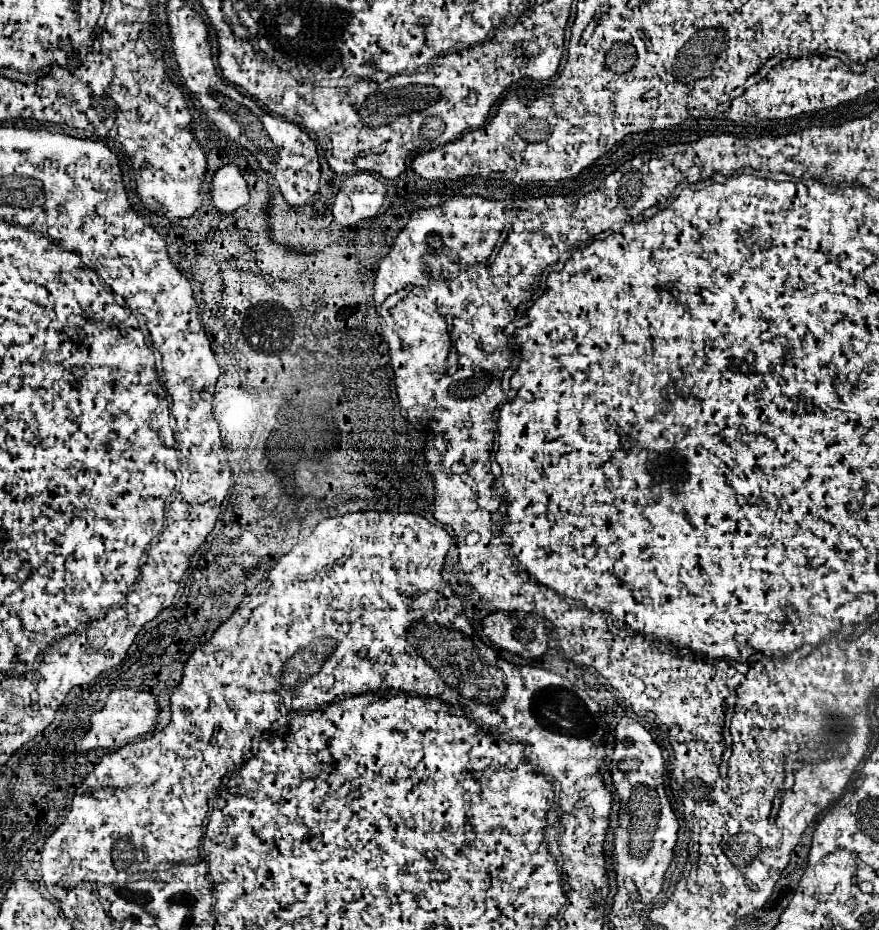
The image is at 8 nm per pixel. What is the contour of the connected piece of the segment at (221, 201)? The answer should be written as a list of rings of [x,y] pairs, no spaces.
[[[223,165],[211,179],[211,199],[217,211],[231,213],[249,201],[249,189],[235,165]]]

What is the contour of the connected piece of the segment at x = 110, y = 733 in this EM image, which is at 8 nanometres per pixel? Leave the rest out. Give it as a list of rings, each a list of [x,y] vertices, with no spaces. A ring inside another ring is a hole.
[[[115,689],[109,693],[103,709],[95,711],[91,715],[91,727],[83,735],[83,739],[75,745],[77,753],[95,749],[95,747],[123,747],[155,729],[155,695],[143,693],[143,691],[133,691],[133,689]]]

